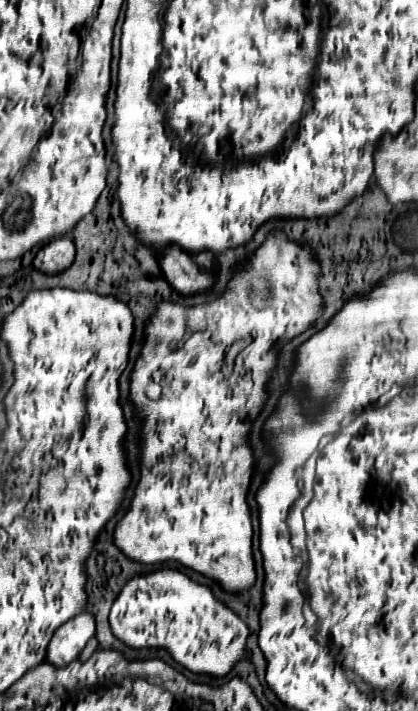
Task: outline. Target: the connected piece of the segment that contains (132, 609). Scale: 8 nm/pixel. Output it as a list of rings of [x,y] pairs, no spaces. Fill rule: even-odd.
[[[170,567],[132,577],[112,605],[110,625],[112,633],[126,645],[136,649],[142,647],[166,649],[170,651],[176,663],[190,669],[192,673],[208,673],[214,677],[224,677],[238,659],[246,657],[246,637],[250,635],[246,623],[234,611],[230,611],[220,599],[216,599],[208,585],[196,583],[186,573]]]

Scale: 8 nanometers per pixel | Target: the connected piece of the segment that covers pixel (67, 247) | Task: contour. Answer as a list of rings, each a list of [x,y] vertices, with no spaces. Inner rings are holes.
[[[58,237],[46,243],[34,257],[34,267],[44,273],[62,273],[74,261],[74,241]]]

